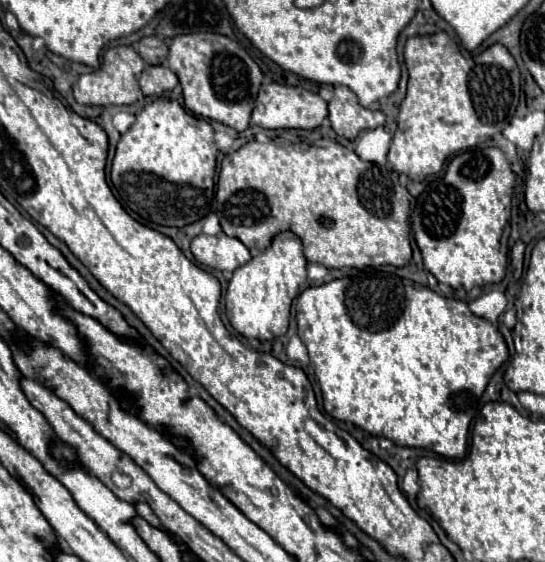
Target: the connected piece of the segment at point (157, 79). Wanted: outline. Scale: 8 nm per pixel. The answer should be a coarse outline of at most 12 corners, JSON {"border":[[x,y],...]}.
{"border":[[147,65],[139,77],[145,95],[171,91],[177,75],[165,65]]}

